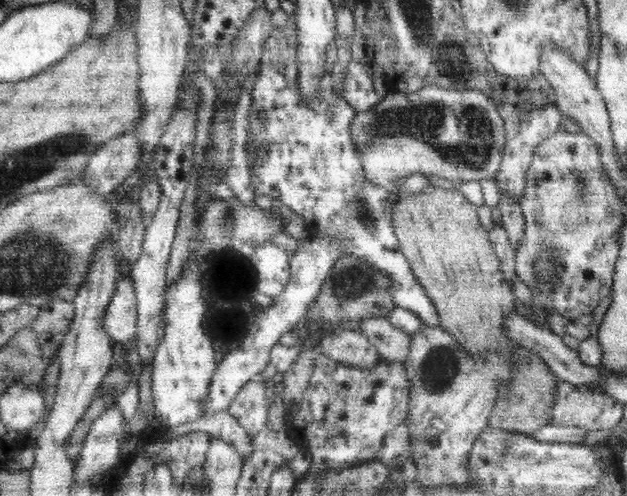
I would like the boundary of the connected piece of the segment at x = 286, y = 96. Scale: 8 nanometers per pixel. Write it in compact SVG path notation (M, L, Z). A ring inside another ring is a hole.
M290 20L286 27L272 28L266 44L263 46L261 65L257 72L254 92L252 92L252 104L249 108L249 134L255 140L255 144L267 148L267 159L249 159L252 186L256 194L266 194L273 199L280 200L298 214L304 216L305 228L310 239L339 239L343 240L342 256L351 254L360 262L367 262L382 275L391 280L393 305L404 310L409 310L422 321L424 326L438 327L440 317L436 307L432 305L432 299L426 293L426 289L418 282L410 268L408 259L401 251L399 240L395 236L392 220L392 211L386 207L388 204L388 190L382 185L373 185L366 179L366 173L362 171L362 161L358 147L354 145L350 137L350 124L354 122L356 111L351 104L342 99L325 86L316 90L313 99L305 100L301 94L300 86L297 86L298 63L296 63L296 48L298 37L297 25Z

